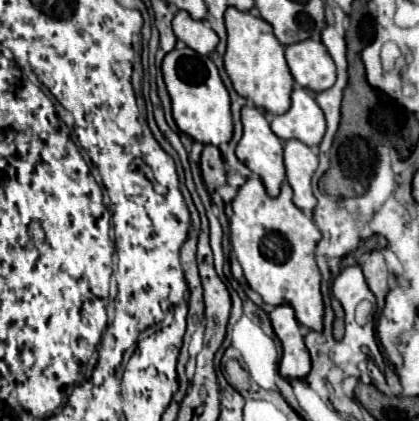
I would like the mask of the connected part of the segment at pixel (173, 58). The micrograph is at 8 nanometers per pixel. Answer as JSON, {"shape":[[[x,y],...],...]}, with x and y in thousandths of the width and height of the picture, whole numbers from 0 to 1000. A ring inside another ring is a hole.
{"shape":[[[418,114],[408,119],[384,152],[389,190],[413,247],[413,280],[432,314],[480,342],[537,342],[556,323],[556,290],[551,290],[551,252],[547,252],[547,219],[532,204],[518,157],[504,143],[504,181],[494,162],[494,138],[470,128],[456,114]]]}

